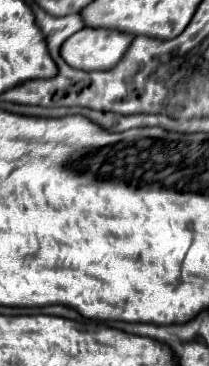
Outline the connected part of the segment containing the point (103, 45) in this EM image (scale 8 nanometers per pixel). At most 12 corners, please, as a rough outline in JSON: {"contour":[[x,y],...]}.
{"contour":[[84,27],[62,45],[82,71],[108,71],[134,37]]}

